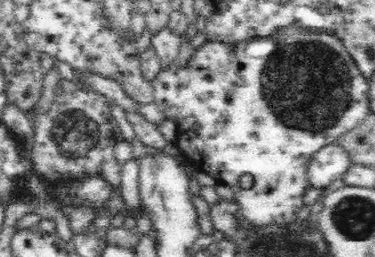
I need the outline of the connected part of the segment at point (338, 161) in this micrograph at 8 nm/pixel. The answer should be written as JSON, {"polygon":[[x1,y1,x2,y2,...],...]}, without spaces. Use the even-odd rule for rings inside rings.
{"polygon":[[343,144,323,146,311,165,310,174,315,192,327,190,332,182,341,180,352,165,352,155]]}

